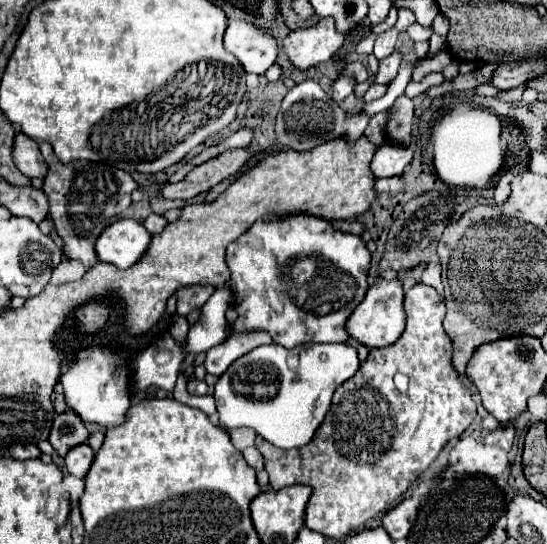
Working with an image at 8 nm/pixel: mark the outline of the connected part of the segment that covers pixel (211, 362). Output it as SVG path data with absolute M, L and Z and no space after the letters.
M249 332L249 334L231 334L225 342L217 344L207 352L205 368L209 374L221 376L231 362L251 352L261 344L271 344L271 336L267 332Z

